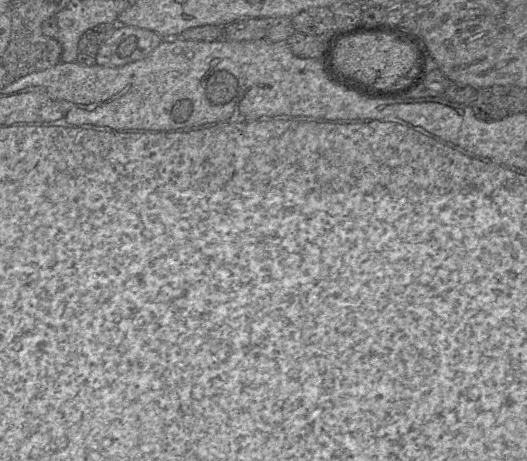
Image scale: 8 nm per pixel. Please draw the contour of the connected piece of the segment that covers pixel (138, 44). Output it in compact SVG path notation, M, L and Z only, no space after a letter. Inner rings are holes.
M116 25L112 35L95 55L100 66L120 67L147 57L163 38L156 32L136 26Z

